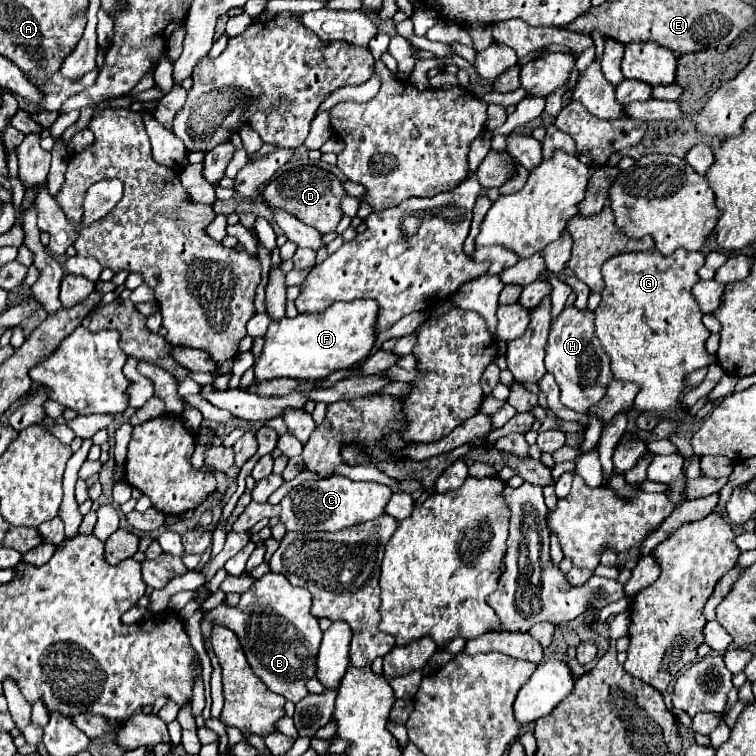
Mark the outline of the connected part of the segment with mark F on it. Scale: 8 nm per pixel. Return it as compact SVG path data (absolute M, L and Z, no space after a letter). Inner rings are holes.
M352 300L352 302L334 302L324 312L298 314L296 318L286 318L286 320L280 320L278 324L272 322L264 336L266 344L264 344L260 362L256 362L254 366L256 380L262 382L272 378L300 378L306 382L318 382L318 380L324 380L334 370L350 368L356 362L366 360L370 350L376 346L376 340L378 340L376 320L378 320L376 300Z

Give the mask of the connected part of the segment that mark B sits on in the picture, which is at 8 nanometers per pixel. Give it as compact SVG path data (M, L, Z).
M268 572L254 586L242 594L236 606L220 602L204 614L206 620L226 626L240 638L244 654L256 676L276 694L298 704L308 696L306 682L316 678L316 658L322 642L318 618L310 614L312 596L304 588L292 586L282 574Z

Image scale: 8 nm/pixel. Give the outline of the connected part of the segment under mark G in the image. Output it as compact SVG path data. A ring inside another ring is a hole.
M680 250L662 256L660 252L630 252L630 254L618 254L610 258L602 266L604 276L604 290L602 290L602 302L596 308L596 336L604 348L604 352L610 358L610 368L616 380L634 382L640 386L640 392L634 398L632 410L640 412L686 412L682 406L682 392L686 390L686 376L692 374L698 368L712 364L712 354L706 350L706 340L710 336L708 328L702 324L702 312L696 304L696 298L692 296L692 286L700 282L698 268L704 264L702 252L690 252Z

